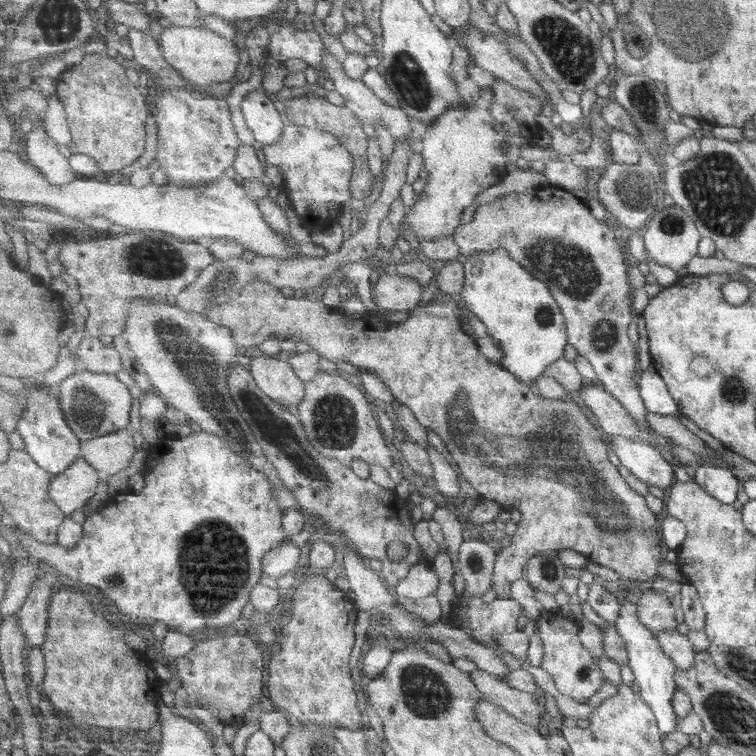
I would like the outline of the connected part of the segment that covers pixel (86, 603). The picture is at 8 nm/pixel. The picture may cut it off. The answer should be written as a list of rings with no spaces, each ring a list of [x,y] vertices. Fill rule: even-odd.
[[[57,590],[53,594],[47,638],[41,646],[47,662],[43,690],[47,690],[55,708],[77,716],[81,722],[121,732],[135,728],[145,734],[160,722],[160,679],[146,655],[129,648],[125,634],[111,628],[107,615],[93,612],[93,603],[75,590]]]

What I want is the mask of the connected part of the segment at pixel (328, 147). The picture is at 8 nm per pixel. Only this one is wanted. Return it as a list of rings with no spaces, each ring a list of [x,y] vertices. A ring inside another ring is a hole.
[[[287,122],[284,134],[275,145],[265,145],[261,154],[267,165],[273,165],[279,169],[279,183],[283,193],[287,195],[291,205],[300,218],[336,218],[351,200],[351,181],[356,166],[351,151],[341,142],[340,138],[330,132],[314,129],[308,126],[299,126]]]

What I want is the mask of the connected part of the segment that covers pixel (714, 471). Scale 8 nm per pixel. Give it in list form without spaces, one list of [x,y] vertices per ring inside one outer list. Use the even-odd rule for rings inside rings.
[[[694,465],[693,482],[704,487],[713,498],[723,504],[731,505],[737,494],[737,480],[725,468],[711,465]]]

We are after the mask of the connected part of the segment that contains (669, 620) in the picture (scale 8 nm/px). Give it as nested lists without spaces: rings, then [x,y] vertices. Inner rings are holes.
[[[638,586],[635,588],[639,595],[637,606],[641,622],[654,633],[675,630],[677,623],[668,598],[663,593],[655,592],[650,586],[647,586],[647,591]]]

